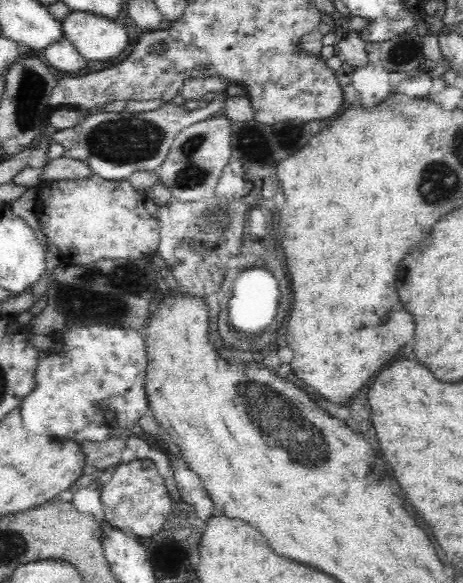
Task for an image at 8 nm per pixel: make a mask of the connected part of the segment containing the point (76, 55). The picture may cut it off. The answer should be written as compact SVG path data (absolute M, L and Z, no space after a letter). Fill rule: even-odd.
M68 40L48 46L40 53L42 60L50 67L60 70L60 72L68 72L68 74L78 73L82 68L88 68L88 60L84 58L76 47Z

